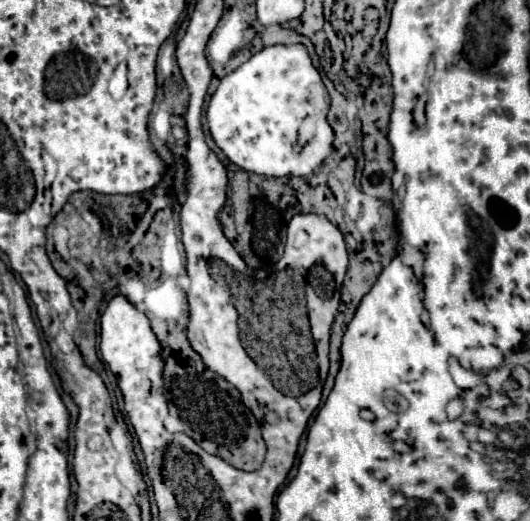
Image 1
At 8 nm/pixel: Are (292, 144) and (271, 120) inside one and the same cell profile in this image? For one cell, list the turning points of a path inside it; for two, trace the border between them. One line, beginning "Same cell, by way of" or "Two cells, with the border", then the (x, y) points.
Same cell, by way of (285, 120)

